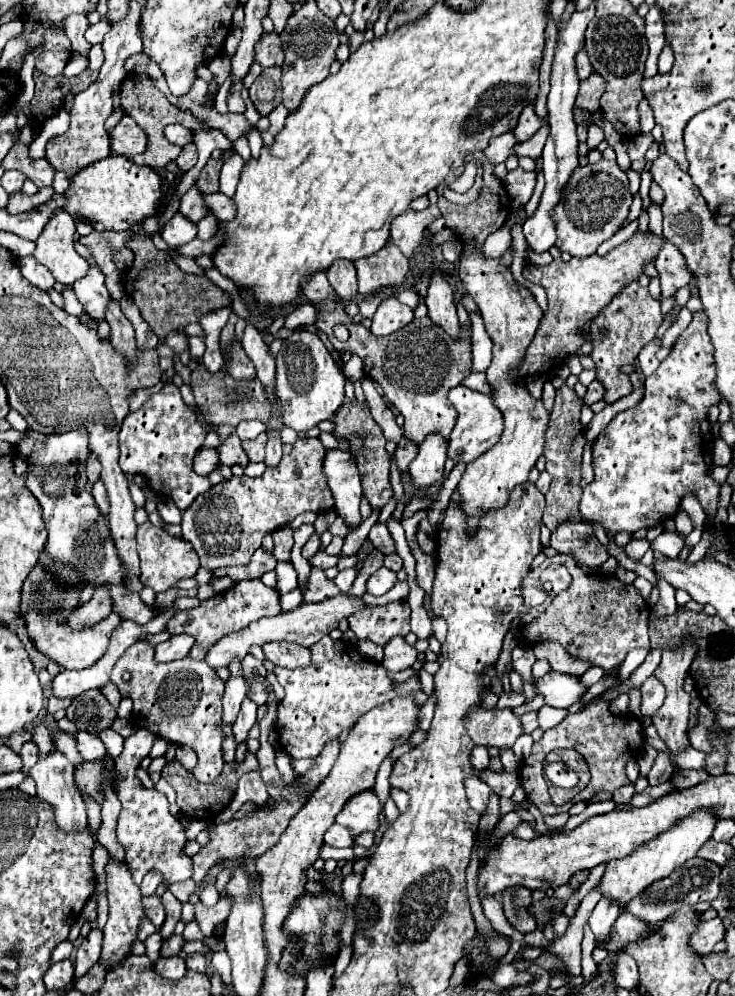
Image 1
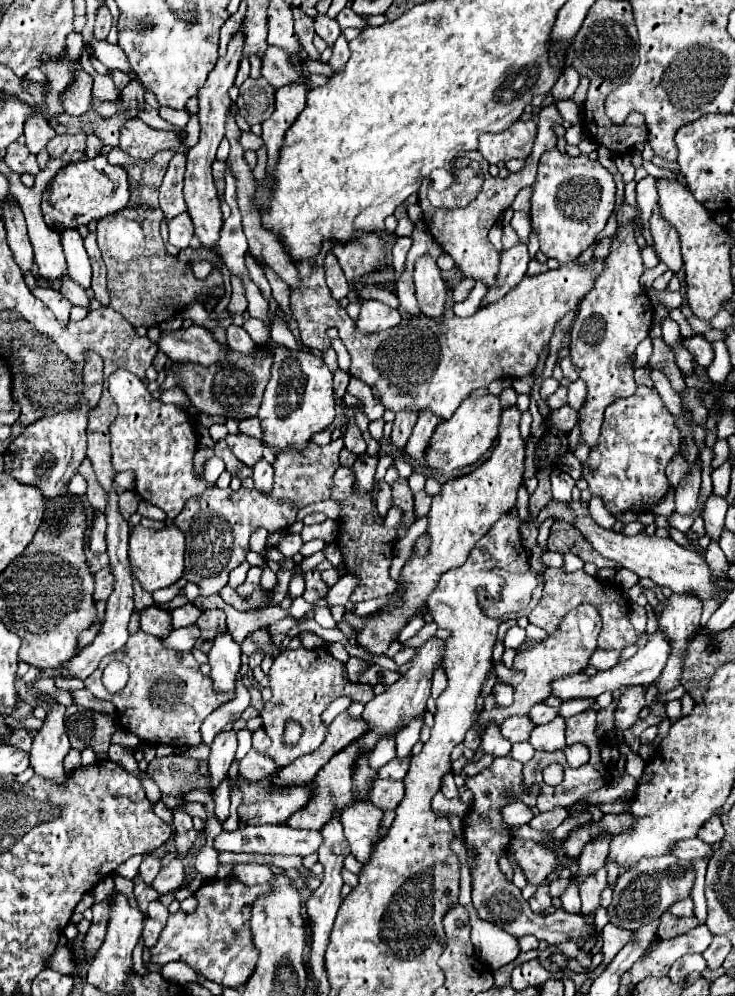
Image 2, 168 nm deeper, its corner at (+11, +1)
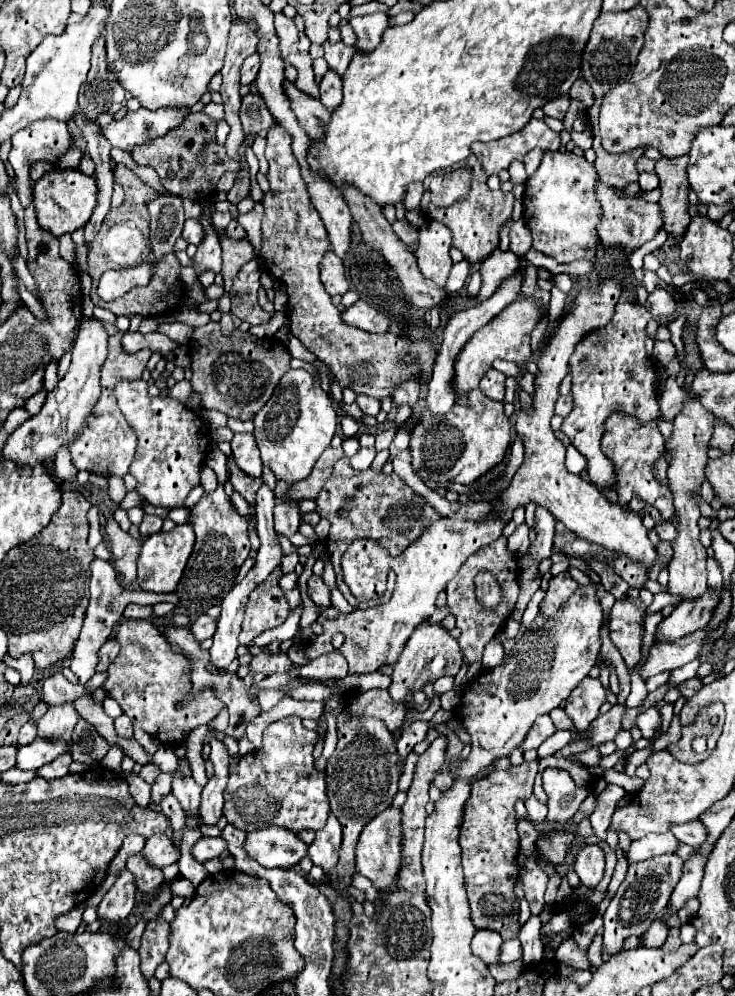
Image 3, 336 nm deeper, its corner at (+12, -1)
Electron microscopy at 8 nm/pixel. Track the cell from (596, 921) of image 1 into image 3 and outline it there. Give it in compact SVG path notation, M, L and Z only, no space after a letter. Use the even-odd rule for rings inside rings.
M597 844L583 846L573 862L573 870L581 878L581 884L587 888L595 888L603 878L605 868L605 854Z

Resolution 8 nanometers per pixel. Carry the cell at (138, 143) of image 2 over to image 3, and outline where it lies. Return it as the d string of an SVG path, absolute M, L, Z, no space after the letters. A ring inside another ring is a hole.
M201 112L189 114L187 120L177 130L171 130L167 136L157 138L145 146L137 146L131 156L137 164L155 168L161 178L161 184L171 194L177 194L177 196L189 198L189 200L195 200L197 194L213 194L215 196L217 180L225 172L239 170L239 164L233 162L233 158L229 158L225 154L225 146L217 144L215 128L217 128L215 118L209 118L207 114L201 114ZM201 150L205 150L205 162L201 162L201 158L199 158Z

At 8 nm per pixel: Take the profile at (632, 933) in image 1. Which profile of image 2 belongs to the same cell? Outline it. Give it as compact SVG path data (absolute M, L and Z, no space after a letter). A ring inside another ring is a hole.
M512 756L504 758L494 758L492 766L478 772L476 776L466 778L466 786L474 792L474 802L472 802L472 814L476 818L466 818L464 820L464 834L466 834L466 844L476 850L476 866L472 870L472 902L478 910L478 916L486 922L494 922L514 938L522 938L526 934L536 936L538 940L546 940L550 946L560 944L560 942L588 942L588 940L598 940L600 932L596 930L596 924L588 924L582 914L570 916L570 912L556 910L554 914L540 916L530 910L528 900L522 898L520 888L516 888L498 868L498 858L504 854L508 842L512 840L510 828L502 822L500 818L500 806L506 802L502 800L502 792L514 790L520 800L528 806L536 806L536 794L530 788L530 792L522 792L522 762L514 760Z

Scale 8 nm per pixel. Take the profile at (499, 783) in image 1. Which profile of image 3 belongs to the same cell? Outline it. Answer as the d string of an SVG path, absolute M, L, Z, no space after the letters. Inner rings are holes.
M545 770L543 788L548 795L547 820L553 824L565 824L573 818L581 802L591 794L591 788L577 786L565 770Z

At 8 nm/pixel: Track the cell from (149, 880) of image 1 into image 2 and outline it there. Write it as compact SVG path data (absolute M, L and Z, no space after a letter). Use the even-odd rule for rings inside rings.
M144 856L142 864L140 864L140 868L138 868L138 876L140 876L146 884L150 884L150 882L156 878L158 870L160 870L160 860L154 858L154 856Z

